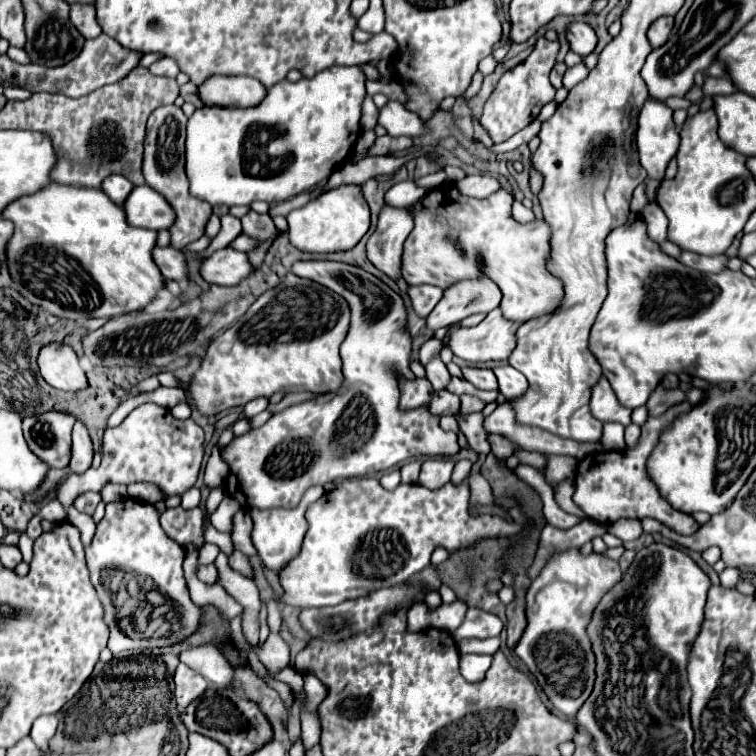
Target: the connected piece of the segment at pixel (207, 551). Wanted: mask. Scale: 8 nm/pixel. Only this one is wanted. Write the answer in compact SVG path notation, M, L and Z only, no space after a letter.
M206 542L199 550L198 564L196 571L202 565L208 565L214 563L217 557L217 553L219 553L218 546L215 544L210 545L210 543Z

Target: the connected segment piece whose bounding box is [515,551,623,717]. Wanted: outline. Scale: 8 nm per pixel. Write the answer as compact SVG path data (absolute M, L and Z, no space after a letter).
M567 551L555 555L527 591L527 629L517 643L515 653L535 675L551 705L567 717L577 715L595 683L595 653L589 635L585 635L589 617L593 615L597 601L601 601L601 595L609 593L621 577L623 571L617 561L599 557L599 553L585 557Z

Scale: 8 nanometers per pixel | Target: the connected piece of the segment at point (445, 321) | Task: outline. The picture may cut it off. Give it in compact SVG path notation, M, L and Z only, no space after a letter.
M489 279L459 281L451 285L435 309L427 315L427 329L437 331L451 323L459 323L473 313L489 313L501 301L499 287Z

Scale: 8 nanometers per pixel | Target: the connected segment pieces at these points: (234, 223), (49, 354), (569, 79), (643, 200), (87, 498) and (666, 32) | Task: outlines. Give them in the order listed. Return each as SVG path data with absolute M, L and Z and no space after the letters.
M223 215L223 217L221 217L221 231L219 231L217 237L211 241L209 249L207 249L205 253L199 253L199 255L201 255L201 257L209 257L209 255L215 253L217 249L227 247L239 233L241 233L241 223L239 223L239 219L233 217L233 215Z
M51 343L39 353L41 377L55 389L67 393L79 393L87 385L85 371L79 365L75 351L69 345Z
M583 63L567 69L567 73L565 73L565 77L563 77L563 87L565 87L565 89L571 89L573 85L577 85L577 81L583 81L583 79L587 77L587 73L589 73L589 71L587 71L587 67L585 67Z
M639 185L637 189L635 189L635 193L633 193L633 201L631 201L631 209L633 211L641 211L643 207L647 205L647 197L645 197L645 185Z
M83 493L75 499L75 509L81 511L81 513L87 513L87 515L93 515L95 513L95 507L97 503L101 501L101 495L99 493Z
M661 17L651 25L649 43L653 45L653 49L657 49L657 47L667 43L667 39L671 35L671 29L673 29L673 17Z

